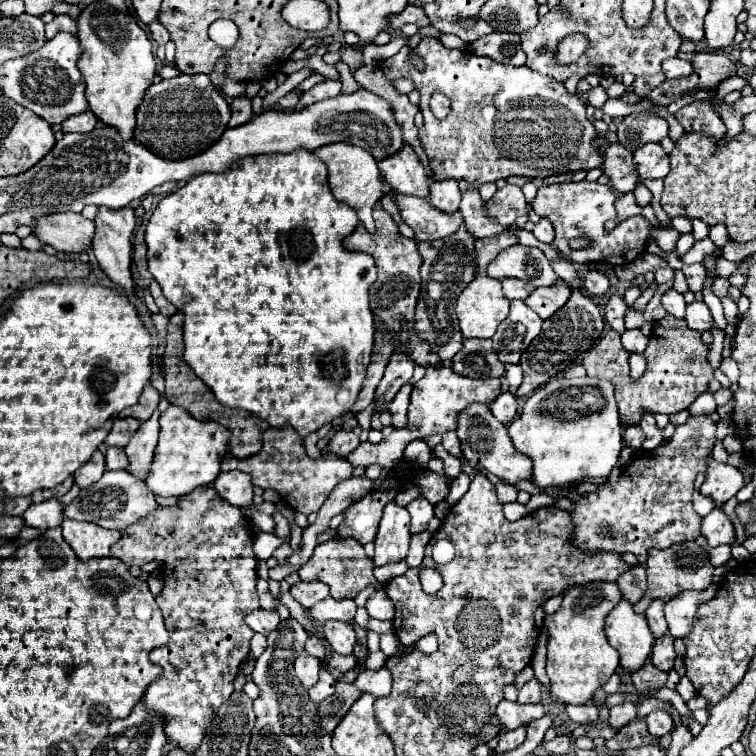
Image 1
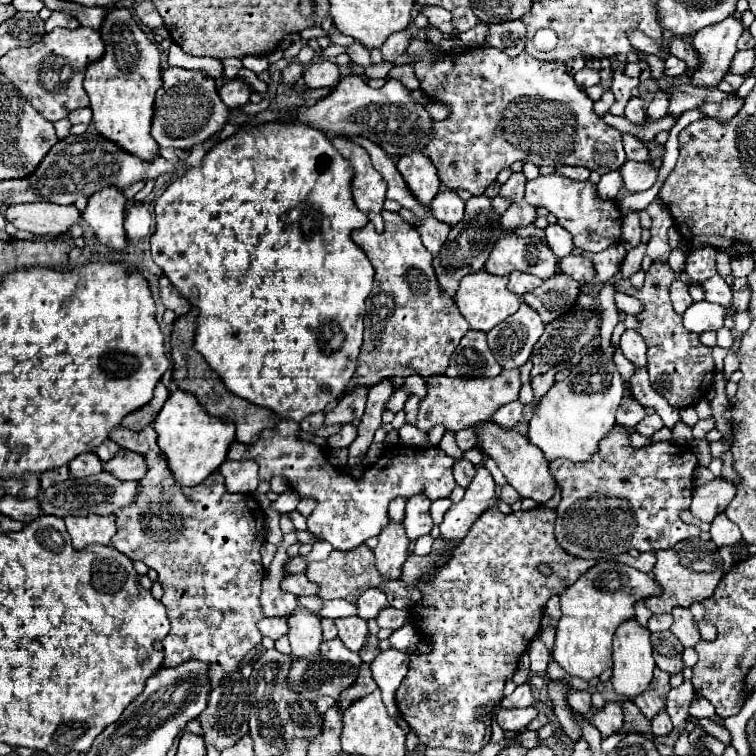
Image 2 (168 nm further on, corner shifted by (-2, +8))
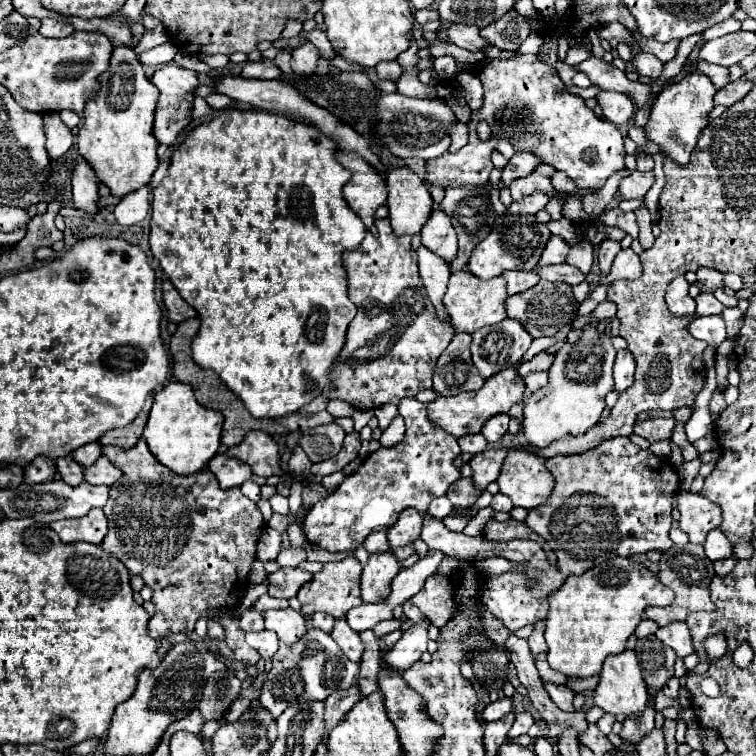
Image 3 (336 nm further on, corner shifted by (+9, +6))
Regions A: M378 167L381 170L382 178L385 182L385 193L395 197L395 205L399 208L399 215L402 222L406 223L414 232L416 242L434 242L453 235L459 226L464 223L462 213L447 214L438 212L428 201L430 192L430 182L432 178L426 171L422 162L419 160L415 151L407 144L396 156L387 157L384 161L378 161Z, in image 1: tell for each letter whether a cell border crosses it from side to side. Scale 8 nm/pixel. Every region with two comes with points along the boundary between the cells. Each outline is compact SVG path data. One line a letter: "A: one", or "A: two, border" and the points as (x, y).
A: two, border (387, 189), (407, 194), (427, 198)

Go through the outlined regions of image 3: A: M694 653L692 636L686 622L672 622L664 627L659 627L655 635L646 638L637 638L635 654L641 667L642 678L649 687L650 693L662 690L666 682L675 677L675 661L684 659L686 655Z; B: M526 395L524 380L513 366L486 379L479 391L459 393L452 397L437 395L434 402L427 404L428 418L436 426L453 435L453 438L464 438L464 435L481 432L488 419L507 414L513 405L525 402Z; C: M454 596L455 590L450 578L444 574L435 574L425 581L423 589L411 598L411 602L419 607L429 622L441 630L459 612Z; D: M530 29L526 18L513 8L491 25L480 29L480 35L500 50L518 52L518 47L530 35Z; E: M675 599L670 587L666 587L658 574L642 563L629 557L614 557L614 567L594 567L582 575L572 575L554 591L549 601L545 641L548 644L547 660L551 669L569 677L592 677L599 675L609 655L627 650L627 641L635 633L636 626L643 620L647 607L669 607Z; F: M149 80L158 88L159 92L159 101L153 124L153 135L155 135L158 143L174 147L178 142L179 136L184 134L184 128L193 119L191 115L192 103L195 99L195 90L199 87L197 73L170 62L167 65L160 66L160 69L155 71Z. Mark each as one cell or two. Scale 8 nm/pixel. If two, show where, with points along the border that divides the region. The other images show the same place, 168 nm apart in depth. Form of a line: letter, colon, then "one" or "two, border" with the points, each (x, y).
A: two, border (654, 636), (668, 646), (677, 657)
B: one
C: one
D: one
E: one
F: one

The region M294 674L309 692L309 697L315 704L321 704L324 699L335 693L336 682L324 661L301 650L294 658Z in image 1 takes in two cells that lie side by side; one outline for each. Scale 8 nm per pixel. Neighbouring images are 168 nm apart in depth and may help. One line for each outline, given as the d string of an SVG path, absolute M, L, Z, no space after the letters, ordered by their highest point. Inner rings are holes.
M301 650L294 658L294 674L296 674L305 689L310 689L316 685L320 673L321 661L318 657L309 655L305 650Z
M324 661L320 664L320 673L316 685L308 689L309 697L315 704L321 704L324 699L331 697L335 693L336 682L329 671L327 671Z

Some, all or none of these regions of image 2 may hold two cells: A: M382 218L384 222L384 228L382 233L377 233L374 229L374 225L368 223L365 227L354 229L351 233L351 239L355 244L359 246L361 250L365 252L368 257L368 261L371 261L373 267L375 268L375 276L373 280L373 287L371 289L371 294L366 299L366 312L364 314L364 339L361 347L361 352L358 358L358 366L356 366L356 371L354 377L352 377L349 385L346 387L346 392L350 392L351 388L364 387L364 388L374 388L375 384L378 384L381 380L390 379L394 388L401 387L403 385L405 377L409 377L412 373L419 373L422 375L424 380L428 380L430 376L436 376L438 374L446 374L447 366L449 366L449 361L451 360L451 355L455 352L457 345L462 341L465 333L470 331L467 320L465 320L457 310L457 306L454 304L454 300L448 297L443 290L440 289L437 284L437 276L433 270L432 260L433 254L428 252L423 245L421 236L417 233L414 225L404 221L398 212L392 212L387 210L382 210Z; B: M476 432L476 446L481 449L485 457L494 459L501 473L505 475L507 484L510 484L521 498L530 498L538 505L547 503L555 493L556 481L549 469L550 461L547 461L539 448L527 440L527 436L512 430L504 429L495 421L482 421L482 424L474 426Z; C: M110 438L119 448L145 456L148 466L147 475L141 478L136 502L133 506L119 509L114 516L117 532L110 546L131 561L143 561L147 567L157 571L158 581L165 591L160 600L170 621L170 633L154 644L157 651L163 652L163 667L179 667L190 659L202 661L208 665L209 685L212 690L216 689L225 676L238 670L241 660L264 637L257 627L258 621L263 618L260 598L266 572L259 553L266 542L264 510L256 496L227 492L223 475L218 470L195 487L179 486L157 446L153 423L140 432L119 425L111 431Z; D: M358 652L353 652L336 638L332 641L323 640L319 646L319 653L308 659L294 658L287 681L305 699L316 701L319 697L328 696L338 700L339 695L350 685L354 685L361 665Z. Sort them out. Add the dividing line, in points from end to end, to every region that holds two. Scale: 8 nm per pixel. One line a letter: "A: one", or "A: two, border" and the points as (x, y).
A: one
B: one
C: one
D: one

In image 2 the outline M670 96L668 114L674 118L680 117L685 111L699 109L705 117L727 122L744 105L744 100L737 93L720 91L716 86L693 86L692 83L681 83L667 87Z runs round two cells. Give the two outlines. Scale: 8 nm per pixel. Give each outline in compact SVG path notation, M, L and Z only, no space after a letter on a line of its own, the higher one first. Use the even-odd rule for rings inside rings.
M692 83L667 87L666 92L670 96L668 114L676 119L685 111L699 107L703 102L723 102L726 99L740 100L737 93L720 91L716 86L693 86Z
M726 99L723 102L703 102L697 109L699 109L705 117L727 122L730 121L732 117L735 117L743 105L744 100L742 99Z

